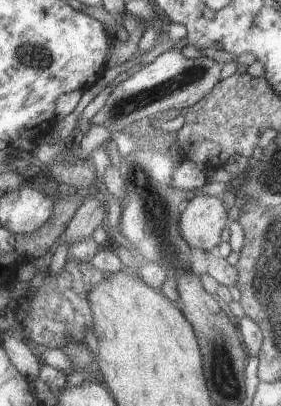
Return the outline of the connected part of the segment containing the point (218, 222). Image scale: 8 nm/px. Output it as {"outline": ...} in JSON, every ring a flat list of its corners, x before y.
{"outline":[[196,193,180,217,182,237,192,245,192,249,214,253,222,243,224,229,232,229,228,211,230,209,224,205,220,195]]}

